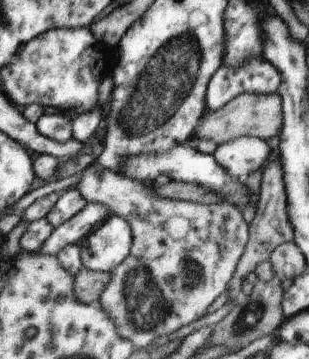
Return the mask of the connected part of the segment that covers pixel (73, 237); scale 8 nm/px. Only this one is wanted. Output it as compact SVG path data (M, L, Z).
M88 203L81 213L58 226L37 252L40 255L57 256L66 246L80 244L109 216L102 204Z

